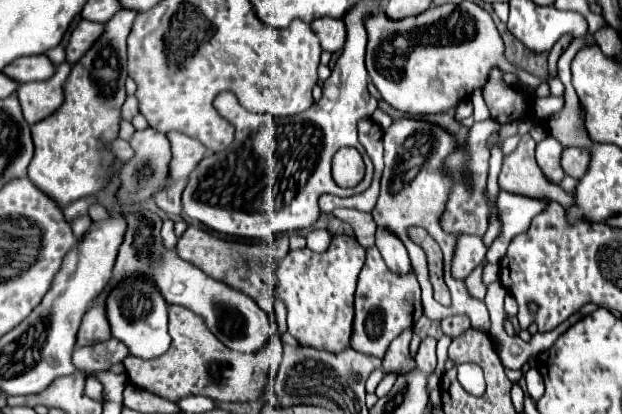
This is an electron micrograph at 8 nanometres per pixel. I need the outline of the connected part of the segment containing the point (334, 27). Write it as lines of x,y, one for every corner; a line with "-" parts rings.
315,18
311,22
313,32
319,36
321,40
321,48
327,52
337,52
343,48
345,40
347,40
347,26
341,18

